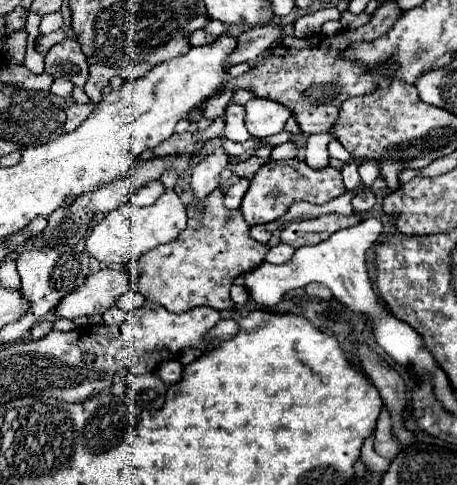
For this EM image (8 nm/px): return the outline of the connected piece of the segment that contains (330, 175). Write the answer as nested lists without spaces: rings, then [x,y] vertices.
[[[299,159],[267,161],[251,179],[251,185],[241,203],[241,213],[249,225],[259,225],[259,223],[269,223],[283,217],[289,203],[295,199],[303,199],[313,205],[323,205],[339,197],[341,193],[345,193],[341,171],[331,165],[323,169],[311,169],[305,161],[299,161]]]

